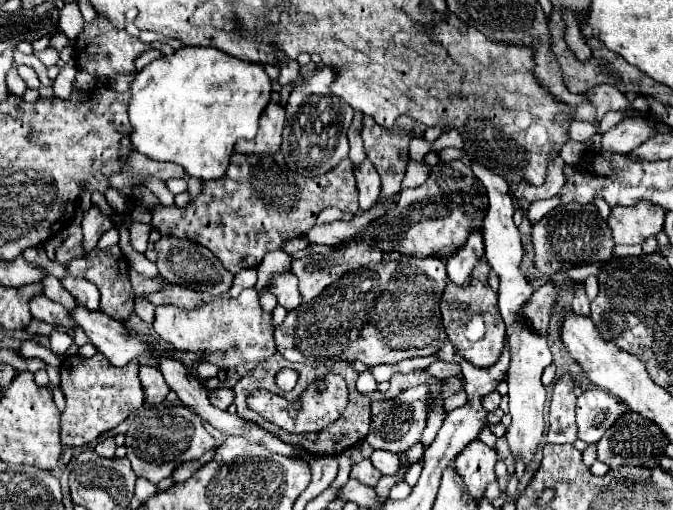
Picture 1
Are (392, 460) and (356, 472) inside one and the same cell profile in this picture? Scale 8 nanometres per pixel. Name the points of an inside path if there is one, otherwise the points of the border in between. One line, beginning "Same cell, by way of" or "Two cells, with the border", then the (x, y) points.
Two cells, with the border (370, 458), (371, 463), (375, 466), (375, 469), (377, 469), (377, 471), (379, 471), (379, 473), (381, 473), (382, 476)

